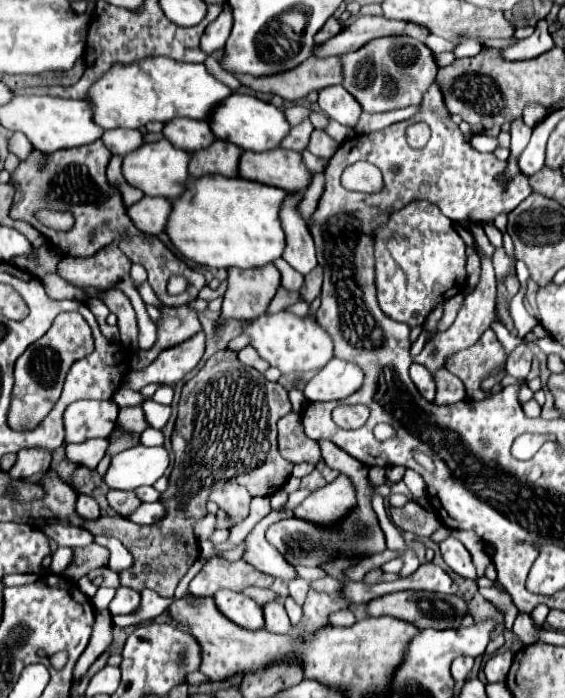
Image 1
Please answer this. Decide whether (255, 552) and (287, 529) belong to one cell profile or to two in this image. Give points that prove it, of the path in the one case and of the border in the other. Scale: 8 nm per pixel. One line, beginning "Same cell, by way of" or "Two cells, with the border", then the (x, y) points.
Two cells, with the border (288, 562), (265, 539), (265, 533), (271, 524), (294, 517)

